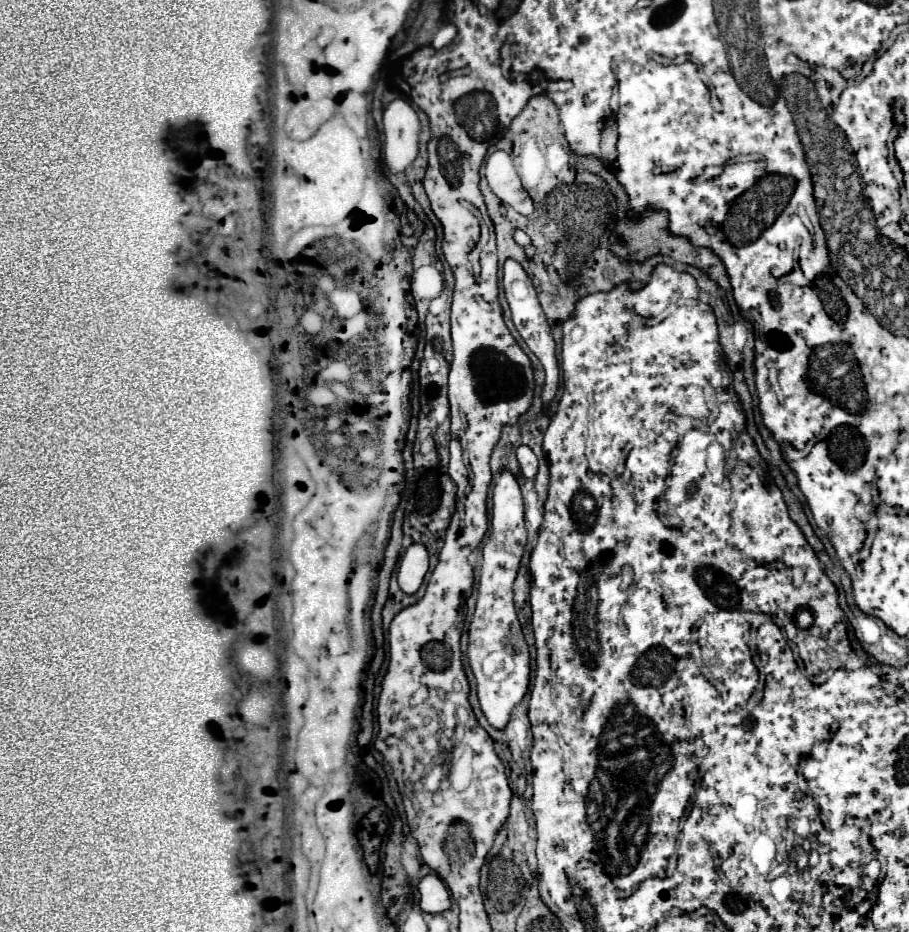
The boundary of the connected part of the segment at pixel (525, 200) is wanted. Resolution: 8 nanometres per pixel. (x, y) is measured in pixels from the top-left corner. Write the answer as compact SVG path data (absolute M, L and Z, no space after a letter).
M497 150L487 158L485 176L497 198L501 198L503 202L509 202L509 206L523 216L533 213L535 210L533 200L529 192L523 188L515 172L515 166L511 162L511 156L507 152Z

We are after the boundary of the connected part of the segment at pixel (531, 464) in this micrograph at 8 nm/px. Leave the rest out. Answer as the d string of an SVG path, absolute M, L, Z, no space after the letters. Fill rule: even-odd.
M521 445L515 449L515 454L521 468L521 474L525 478L535 478L537 474L537 458L534 452L526 445Z

